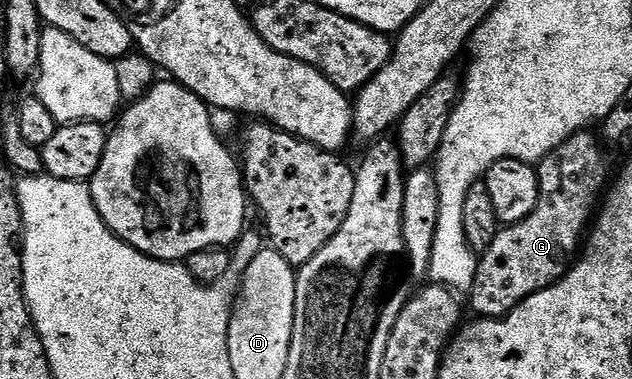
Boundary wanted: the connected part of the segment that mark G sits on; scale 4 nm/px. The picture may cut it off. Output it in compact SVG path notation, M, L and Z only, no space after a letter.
M591 132L575 134L538 162L539 195L533 212L516 226L503 226L499 235L493 240L493 244L489 244L489 248L482 251L475 267L475 279L471 285L469 297L471 297L471 306L479 313L476 315L480 319L504 318L510 310L520 306L528 296L549 288L567 273L568 263L576 257L584 241L585 231L600 205L600 195L604 193L608 185L607 162L603 159L602 148L599 147L600 139L596 138L591 135Z

